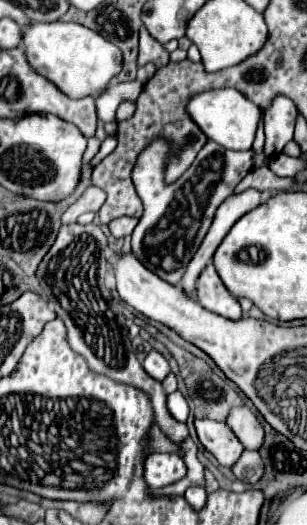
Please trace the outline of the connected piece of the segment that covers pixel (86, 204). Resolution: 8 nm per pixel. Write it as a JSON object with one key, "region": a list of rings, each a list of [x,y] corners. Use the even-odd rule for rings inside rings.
{"region":[[[90,185],[82,193],[82,197],[74,205],[70,205],[66,209],[66,213],[62,215],[62,223],[74,223],[82,213],[86,213],[86,211],[98,211],[104,205],[104,201],[106,201],[106,193],[102,189]]]}

